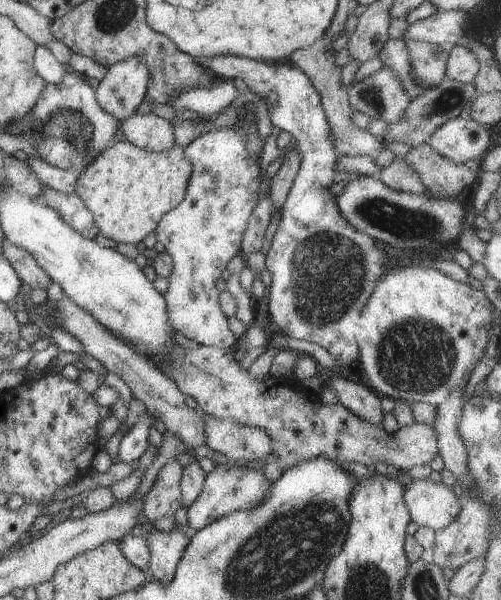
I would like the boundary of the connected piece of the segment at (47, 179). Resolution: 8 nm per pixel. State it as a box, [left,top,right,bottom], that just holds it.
[26,155,77,194]

